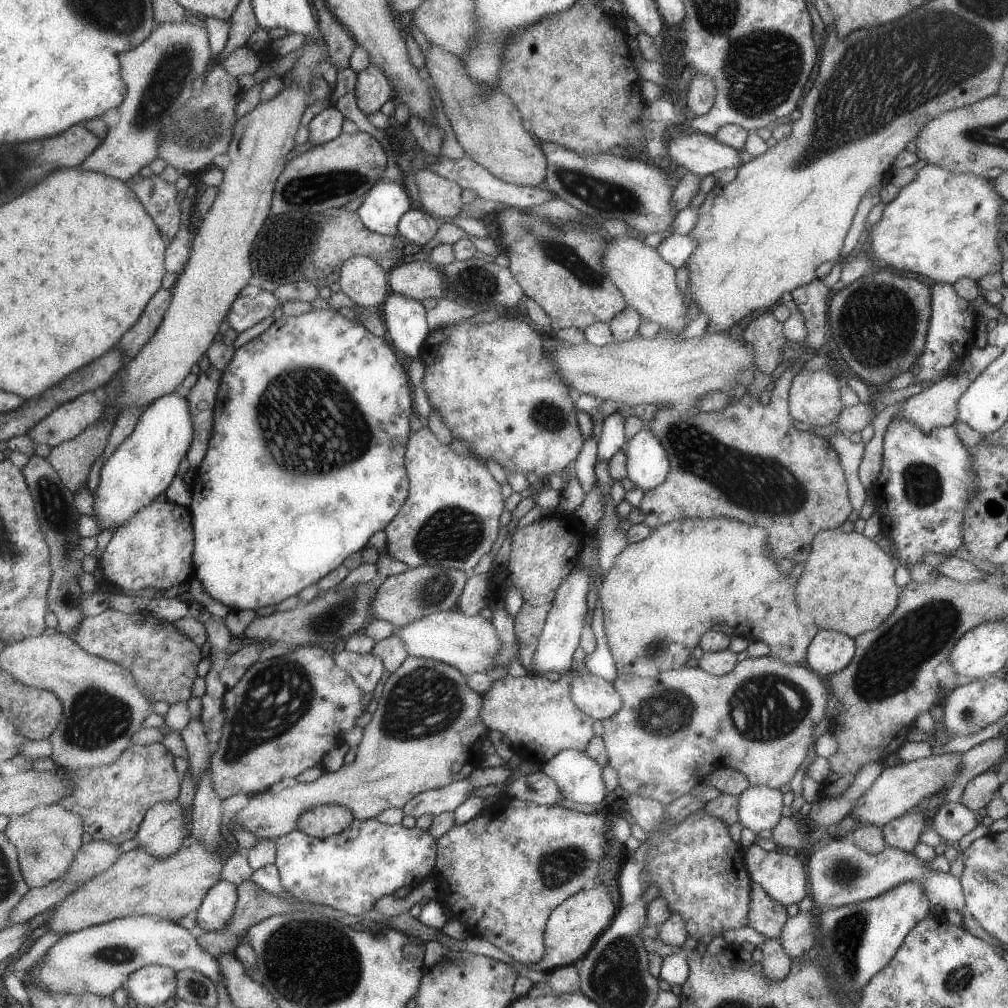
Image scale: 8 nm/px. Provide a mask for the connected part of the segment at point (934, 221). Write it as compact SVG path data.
M928 163L917 172L914 181L900 188L898 196L886 204L881 220L869 226L872 244L868 255L875 261L880 260L884 267L920 274L934 282L953 285L960 278L980 280L986 274L1000 271L1004 261L998 246L998 234L1005 223L1000 214L1004 201L992 186L991 179L971 171L960 173Z

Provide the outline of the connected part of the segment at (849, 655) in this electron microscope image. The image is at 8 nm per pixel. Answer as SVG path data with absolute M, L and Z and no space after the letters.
M819 629L807 649L806 664L818 674L830 676L851 664L855 650L855 638L832 629Z

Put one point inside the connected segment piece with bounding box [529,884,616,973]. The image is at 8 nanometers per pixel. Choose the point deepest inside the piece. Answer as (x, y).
(574, 925)

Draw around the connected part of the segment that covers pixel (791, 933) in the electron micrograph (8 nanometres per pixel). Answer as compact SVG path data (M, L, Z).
M799 912L796 916L789 917L784 924L780 942L790 958L794 960L813 947L814 936L816 936L816 928L814 928L810 913Z

